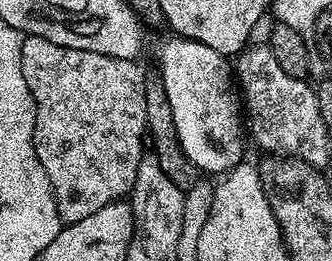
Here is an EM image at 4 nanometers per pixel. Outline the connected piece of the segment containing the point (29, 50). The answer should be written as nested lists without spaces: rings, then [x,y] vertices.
[[[28,35],[23,40],[21,73],[25,73],[25,85],[29,85],[35,102],[35,152],[47,171],[59,218],[64,224],[76,223],[97,213],[97,209],[105,209],[105,205],[120,202],[135,188],[137,165],[141,165],[145,154],[143,143],[145,147],[149,135],[145,113],[148,76],[143,75],[139,65],[134,59],[105,57],[87,49],[53,45],[53,41],[36,35]]]

